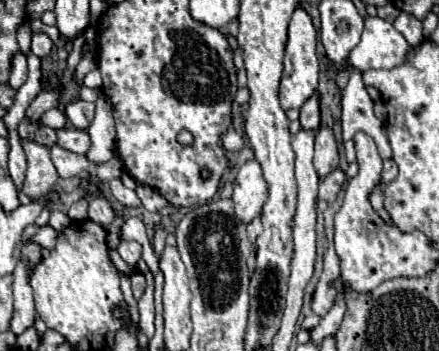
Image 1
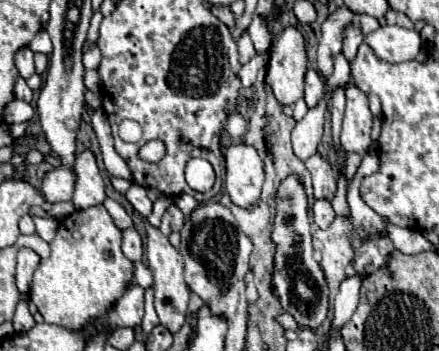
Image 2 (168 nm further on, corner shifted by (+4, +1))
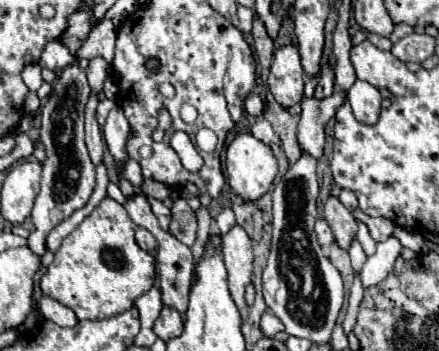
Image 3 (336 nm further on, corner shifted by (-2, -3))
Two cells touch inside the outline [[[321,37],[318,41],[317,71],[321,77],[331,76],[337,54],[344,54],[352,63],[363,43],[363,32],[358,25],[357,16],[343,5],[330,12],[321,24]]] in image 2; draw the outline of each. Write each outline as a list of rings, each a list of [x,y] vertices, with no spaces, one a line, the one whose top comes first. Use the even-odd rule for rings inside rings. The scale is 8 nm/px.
[[[345,5],[324,18],[317,46],[317,71],[321,77],[327,79],[331,76],[335,58],[342,53],[344,32],[355,20],[357,16]]]
[[[358,20],[353,21],[352,25],[344,32],[342,53],[348,63],[352,63],[357,56],[357,51],[363,43],[363,32],[358,25]]]

